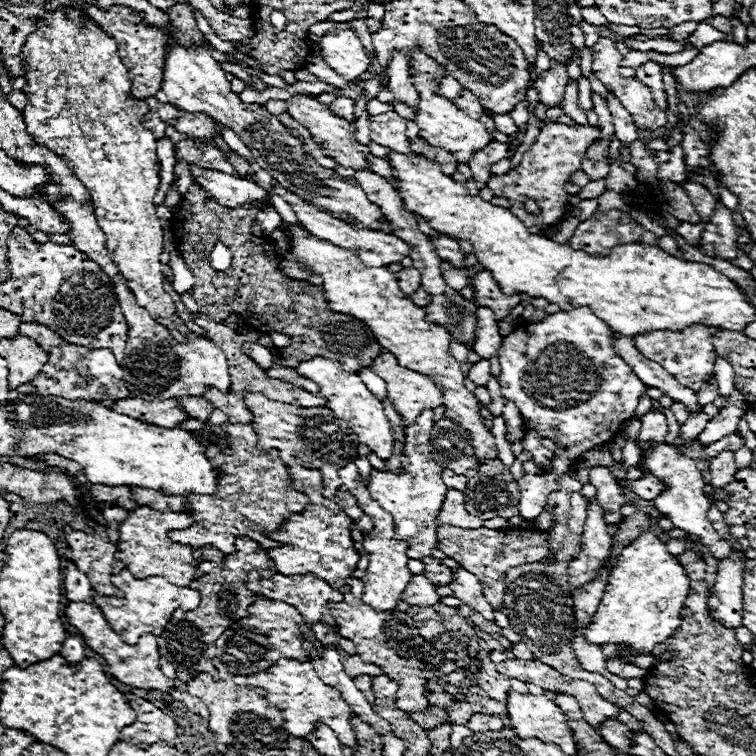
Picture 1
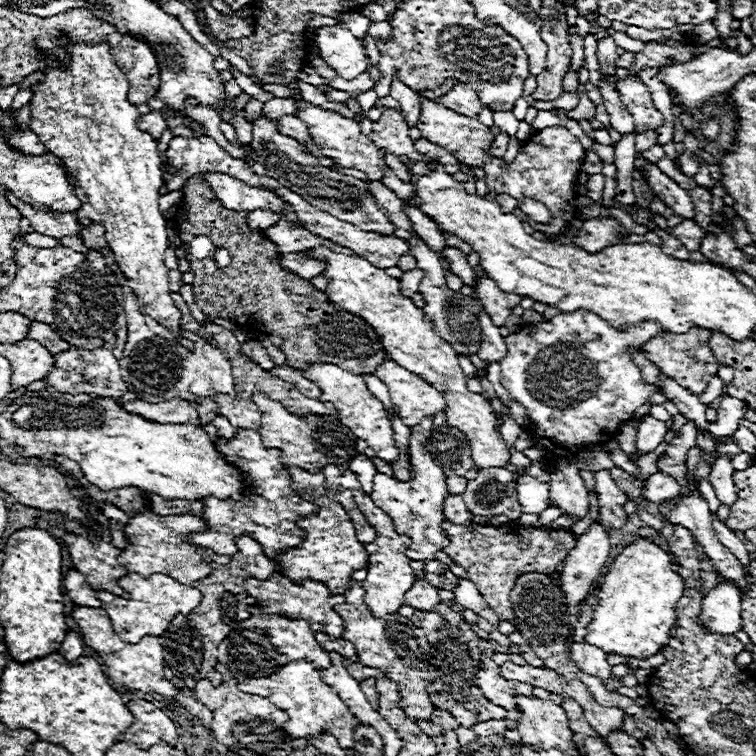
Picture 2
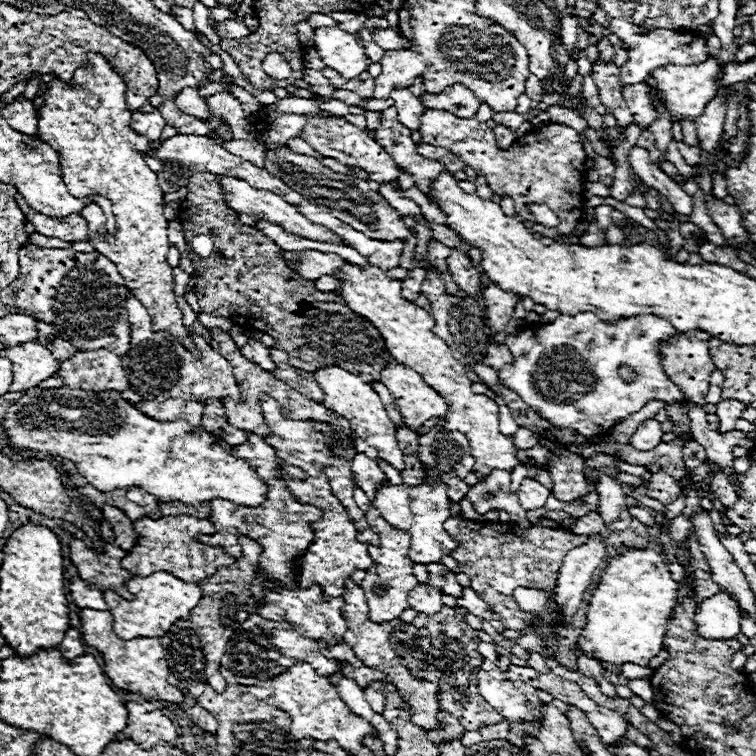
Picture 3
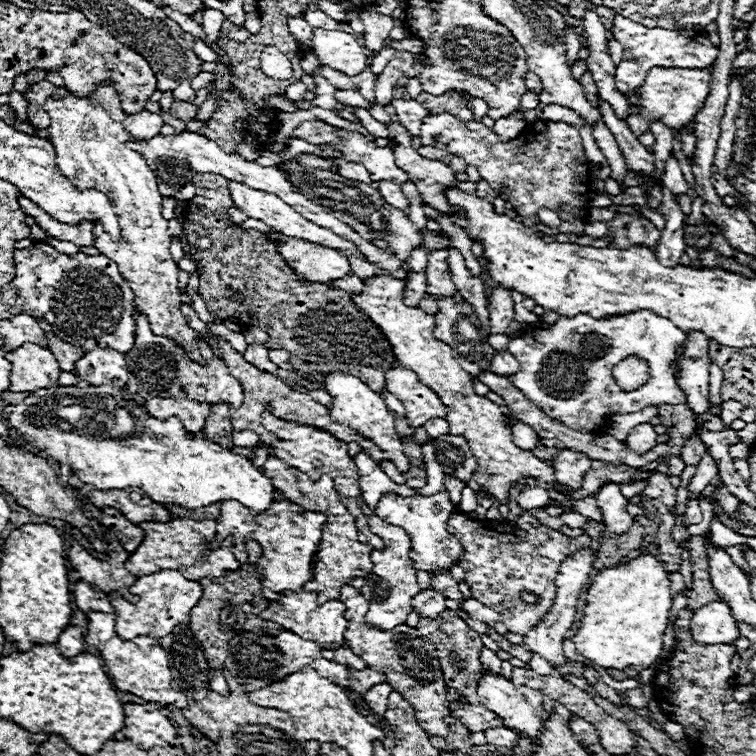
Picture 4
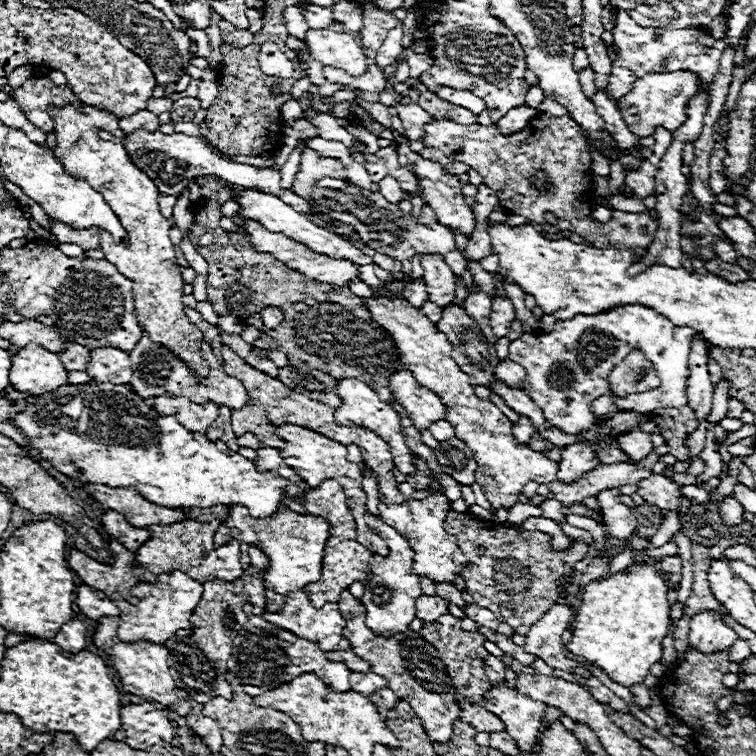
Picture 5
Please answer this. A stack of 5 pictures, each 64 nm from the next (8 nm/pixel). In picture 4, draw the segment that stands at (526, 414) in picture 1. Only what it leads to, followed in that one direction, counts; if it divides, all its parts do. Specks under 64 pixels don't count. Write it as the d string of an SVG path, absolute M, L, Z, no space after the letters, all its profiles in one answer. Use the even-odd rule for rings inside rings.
M648 310L602 320L588 314L574 318L560 316L550 328L534 328L518 338L510 338L508 352L520 362L520 372L508 376L508 380L552 420L584 434L598 432L614 414L632 414L646 406L686 402L686 394L676 384L676 372L672 368L678 348L684 342L684 330ZM628 356L648 362L650 374L648 382L632 392L624 392L612 376L612 368ZM522 486L516 500L524 510L534 510L534 508L544 508L548 498L550 498L548 490L540 488L540 486Z

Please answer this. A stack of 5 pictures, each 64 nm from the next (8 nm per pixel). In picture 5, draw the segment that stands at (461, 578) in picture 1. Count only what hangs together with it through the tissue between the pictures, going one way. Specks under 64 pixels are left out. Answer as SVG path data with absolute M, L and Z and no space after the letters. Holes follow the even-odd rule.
M466 604L462 610L464 610L464 614L466 614L468 618L472 618L472 620L474 620L476 624L480 624L480 626L486 626L486 628L490 628L490 630L494 630L494 632L504 634L504 636L512 636L512 634L514 634L514 630L512 630L508 624L500 622L500 620L496 618L496 614L494 614L492 610L488 610L488 608L482 608L482 606L478 606L478 604Z

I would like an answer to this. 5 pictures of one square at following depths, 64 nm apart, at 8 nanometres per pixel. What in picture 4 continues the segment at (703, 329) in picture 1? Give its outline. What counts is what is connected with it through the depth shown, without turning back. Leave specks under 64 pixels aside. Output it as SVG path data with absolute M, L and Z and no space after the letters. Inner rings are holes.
M688 332L688 344L684 344L684 356L678 360L680 388L684 388L686 404L704 414L710 408L708 402L708 368L712 364L708 356L710 338L702 332Z

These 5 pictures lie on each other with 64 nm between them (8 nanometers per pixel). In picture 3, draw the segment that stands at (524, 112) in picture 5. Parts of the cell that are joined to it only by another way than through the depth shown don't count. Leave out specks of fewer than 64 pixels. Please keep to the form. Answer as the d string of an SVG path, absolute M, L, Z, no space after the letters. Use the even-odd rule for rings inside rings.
M500 124L494 128L494 134L496 134L496 140L498 140L498 148L508 148L516 140L516 134L512 134L508 128L504 128Z

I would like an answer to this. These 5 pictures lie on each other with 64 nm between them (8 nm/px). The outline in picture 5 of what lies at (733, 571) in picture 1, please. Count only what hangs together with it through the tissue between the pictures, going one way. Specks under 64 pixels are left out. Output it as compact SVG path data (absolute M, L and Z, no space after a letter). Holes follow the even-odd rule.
M712 610L712 612L700 612L692 616L688 644L692 648L698 648L700 652L728 650L736 640L736 632L724 624L724 620L720 618L722 614L726 612Z

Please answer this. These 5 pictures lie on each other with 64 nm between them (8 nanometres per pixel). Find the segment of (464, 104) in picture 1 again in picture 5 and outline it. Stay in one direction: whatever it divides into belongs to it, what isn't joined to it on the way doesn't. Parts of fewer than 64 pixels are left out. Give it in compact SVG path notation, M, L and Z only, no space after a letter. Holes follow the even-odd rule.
M418 82L418 92L420 92L420 100L418 100L420 108L424 108L432 118L450 118L450 120L456 120L458 124L476 124L478 122L478 116L472 114L468 108L442 100L440 96L426 90L426 86L420 82Z

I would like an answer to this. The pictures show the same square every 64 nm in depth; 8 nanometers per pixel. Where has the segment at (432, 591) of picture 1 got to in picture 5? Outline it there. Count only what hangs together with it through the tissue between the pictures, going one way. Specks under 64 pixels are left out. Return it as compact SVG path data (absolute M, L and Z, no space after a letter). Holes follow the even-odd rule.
M420 596L420 600L416 600L416 616L424 622L434 622L438 616L442 616L444 612L448 612L446 602L440 596Z

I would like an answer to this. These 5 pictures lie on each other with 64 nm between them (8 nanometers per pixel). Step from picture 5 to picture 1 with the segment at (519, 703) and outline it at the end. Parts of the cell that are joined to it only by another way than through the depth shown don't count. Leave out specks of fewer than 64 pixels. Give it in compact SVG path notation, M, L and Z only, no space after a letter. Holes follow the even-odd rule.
M480 652L480 654L478 654L478 660L482 662L482 666L480 666L480 674L478 674L476 684L478 684L484 692L488 692L490 698L500 700L500 702L506 702L506 694L512 692L512 690L516 690L516 692L528 692L528 688L526 688L524 682L496 672L494 662L488 658L486 652Z

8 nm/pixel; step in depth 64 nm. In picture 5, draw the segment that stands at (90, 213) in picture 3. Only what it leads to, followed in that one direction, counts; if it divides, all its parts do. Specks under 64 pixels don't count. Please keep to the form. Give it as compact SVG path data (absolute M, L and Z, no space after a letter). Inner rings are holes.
M84 104L84 112L80 112L76 106L54 108L52 118L56 120L54 124L56 160L64 164L64 170L68 174L92 184L92 188L96 188L108 200L116 216L120 216L124 230L128 232L128 246L124 252L128 262L124 264L124 268L134 268L134 270L130 272L122 270L122 272L134 282L132 287L133 298L136 300L134 312L140 324L144 326L144 330L150 334L152 340L164 344L176 356L182 356L182 360L190 368L200 372L202 378L208 376L208 362L200 356L200 344L204 340L202 332L184 314L184 304L182 304L184 280L174 256L172 242L168 238L170 224L158 210L160 192L154 180L130 160L126 148L122 148L124 144L104 142L98 136L98 130L106 130L112 136L126 136L118 126L120 118L88 104Z

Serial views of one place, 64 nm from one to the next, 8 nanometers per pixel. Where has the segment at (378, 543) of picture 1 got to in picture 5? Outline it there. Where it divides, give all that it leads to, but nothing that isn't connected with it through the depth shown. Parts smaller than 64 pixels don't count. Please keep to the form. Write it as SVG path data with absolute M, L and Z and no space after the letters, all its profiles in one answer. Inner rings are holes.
M364 514L364 516L366 516L366 524L370 526L370 530L374 534L378 534L390 548L388 556L372 554L370 568L372 568L372 574L376 574L378 578L370 578L364 586L362 602L366 606L366 624L368 624L368 628L372 628L380 636L392 636L392 634L406 630L408 624L414 620L416 598L422 594L418 574L414 574L414 570L412 570L414 552L412 552L408 540L400 532L396 532L396 528L388 526L378 516L372 516L372 514Z

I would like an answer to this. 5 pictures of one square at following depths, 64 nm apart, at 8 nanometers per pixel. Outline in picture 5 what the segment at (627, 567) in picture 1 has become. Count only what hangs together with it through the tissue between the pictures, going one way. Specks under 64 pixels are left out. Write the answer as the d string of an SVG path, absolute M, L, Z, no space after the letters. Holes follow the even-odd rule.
M648 562L628 570L596 578L582 592L582 604L574 618L568 650L602 668L614 682L632 686L644 680L650 666L662 658L662 640L668 634L670 604L664 574Z

